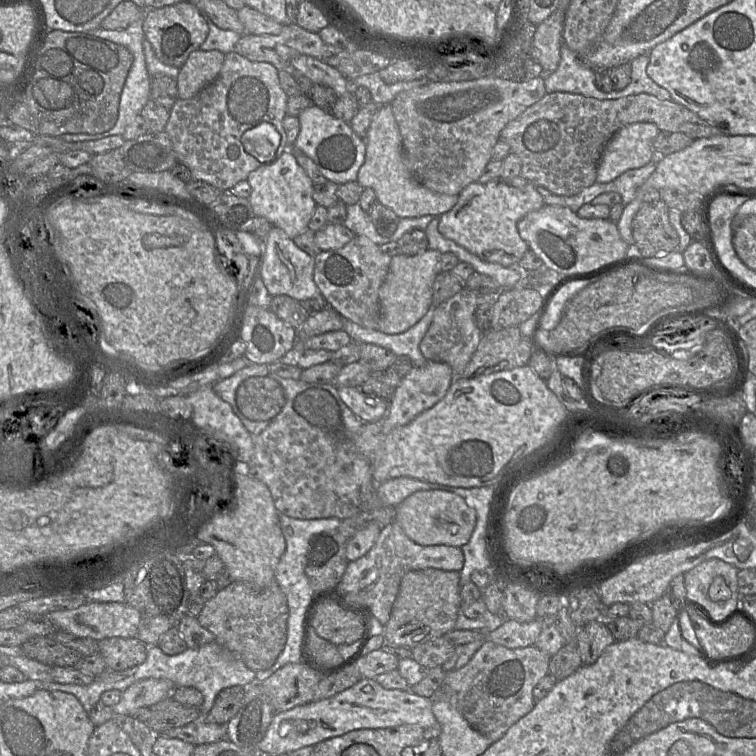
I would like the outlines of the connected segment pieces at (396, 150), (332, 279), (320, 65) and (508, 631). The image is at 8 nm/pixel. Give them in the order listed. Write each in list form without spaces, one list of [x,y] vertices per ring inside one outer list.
[[[380,105],[366,135],[365,161],[357,181],[363,188],[372,188],[378,201],[390,208],[400,219],[425,215],[440,216],[450,211],[458,195],[439,194],[418,184],[413,178],[403,155],[402,138],[390,105]]]
[[[356,235],[344,247],[321,251],[314,258],[314,282],[328,306],[342,318],[377,330],[380,318],[379,289],[388,273],[391,258],[368,237]]]
[[[300,55],[290,62],[290,70],[294,74],[308,77],[314,84],[331,87],[337,97],[352,96],[354,89],[349,79],[342,75],[337,68],[332,67],[314,57]]]
[[[540,619],[525,623],[506,620],[495,630],[486,632],[484,640],[490,640],[507,648],[527,647],[534,645],[542,629],[543,622]]]

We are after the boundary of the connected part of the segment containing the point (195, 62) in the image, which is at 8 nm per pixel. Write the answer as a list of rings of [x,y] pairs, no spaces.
[[[218,50],[193,51],[180,68],[177,85],[178,98],[194,97],[218,76],[225,60],[225,54]]]

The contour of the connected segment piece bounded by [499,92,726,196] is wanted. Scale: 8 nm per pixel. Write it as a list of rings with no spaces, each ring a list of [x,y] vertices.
[[[567,92],[546,93],[546,95],[528,107],[520,116],[509,122],[500,133],[500,140],[510,146],[510,153],[516,154],[522,161],[521,176],[536,186],[543,186],[559,196],[572,196],[596,182],[597,168],[603,150],[613,135],[622,127],[633,123],[654,123],[667,133],[684,133],[698,139],[726,134],[721,128],[701,119],[696,113],[673,100],[660,100],[657,97],[640,93],[613,100],[598,100],[580,94]]]

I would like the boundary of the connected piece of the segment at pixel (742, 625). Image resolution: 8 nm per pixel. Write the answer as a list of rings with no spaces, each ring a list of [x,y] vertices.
[[[692,609],[687,611],[689,621],[706,655],[711,660],[738,658],[751,648],[754,641],[753,627],[742,617],[735,617],[726,626],[711,626]]]

